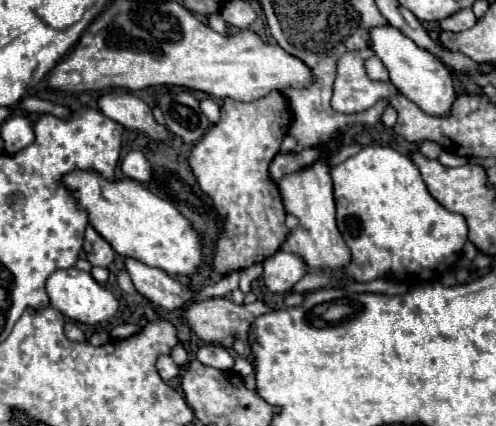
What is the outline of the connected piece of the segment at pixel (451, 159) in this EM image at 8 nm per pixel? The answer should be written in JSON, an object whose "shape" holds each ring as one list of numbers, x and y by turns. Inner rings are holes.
{"shape":[[441,152,439,162,441,162,443,166,463,166,463,164,467,164,469,160,467,160,467,158,461,158,461,156,457,156,457,154,451,154,451,152]]}

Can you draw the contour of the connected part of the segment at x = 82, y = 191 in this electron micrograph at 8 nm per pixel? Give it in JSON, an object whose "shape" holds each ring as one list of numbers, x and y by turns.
{"shape":[[71,170,61,182,87,214,89,226,93,226,117,254,135,258,147,266,157,266,167,274,191,274,197,270,201,262,199,234,171,202,155,196,141,182,133,182,131,178,107,180,95,170]]}

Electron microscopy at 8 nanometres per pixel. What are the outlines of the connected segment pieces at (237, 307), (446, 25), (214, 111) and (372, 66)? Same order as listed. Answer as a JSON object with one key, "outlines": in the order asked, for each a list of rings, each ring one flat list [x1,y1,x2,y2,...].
{"outlines":[[[209,298,209,300,201,300,201,302,191,302,181,318,191,326,191,330,205,342,205,344,217,344,223,348,231,348,235,338,241,338,245,344,249,344,249,326,253,324,253,318,273,312,273,308,269,308,265,302,255,302,255,304,235,304,229,298]],[[467,8,467,10,461,10,461,12,441,20,439,22,439,30,445,30,445,32,463,32,463,30,471,28,475,22,477,22,477,18,475,18,473,10]],[[203,100,203,102,201,102,201,110,203,110,203,114,205,114,211,122,217,122,217,118,221,116,221,110,219,110,219,106,217,106,213,100]],[[369,58,369,60,365,60,365,68,367,68,367,76,371,76,373,80,389,80,387,78,387,72,379,66,379,60,377,58]]]}

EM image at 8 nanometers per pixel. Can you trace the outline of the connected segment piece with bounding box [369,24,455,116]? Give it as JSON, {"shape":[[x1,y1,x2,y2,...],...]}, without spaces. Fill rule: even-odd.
{"shape":[[393,24,371,28,369,30,369,48,375,52,375,56,387,68,389,78,395,84,395,88,405,98,415,102,425,114,445,116,449,112,449,108,455,100,455,88,453,88,451,72,445,68,445,64,437,56,429,54,427,50,421,50,411,38,401,34,401,30,397,30]]}

